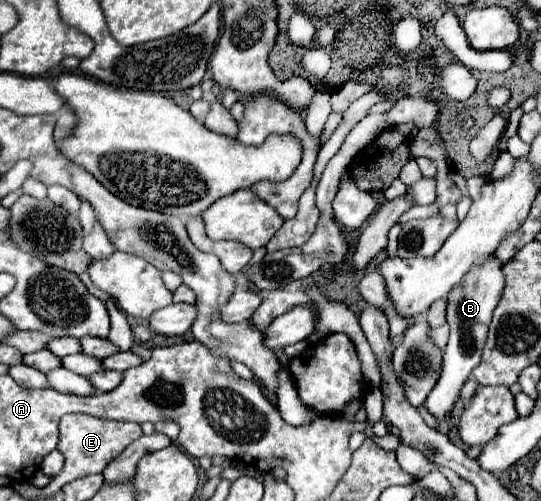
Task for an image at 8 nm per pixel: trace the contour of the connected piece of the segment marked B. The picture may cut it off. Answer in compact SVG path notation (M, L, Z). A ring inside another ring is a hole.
M490 257L482 267L476 265L474 269L470 269L462 287L454 289L454 293L450 293L450 297L448 297L450 341L448 341L446 351L444 351L444 369L442 369L442 375L436 383L436 387L432 389L432 393L428 395L428 399L424 403L424 407L436 419L442 419L452 411L454 403L460 397L462 385L468 381L472 369L480 363L482 349L484 349L484 343L488 337L488 325L492 319L494 305L498 303L498 297L502 293L502 285L504 285L502 265L498 265L496 257Z

